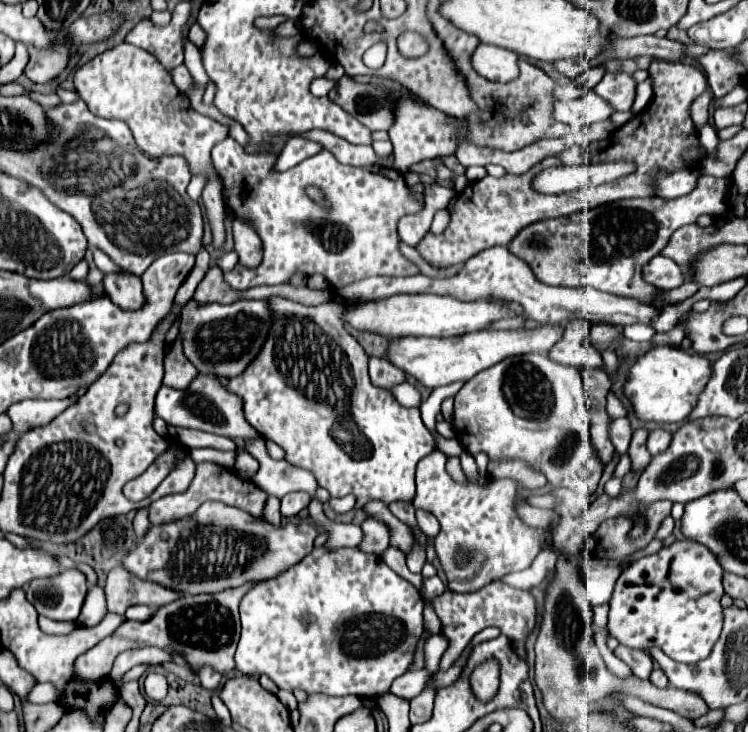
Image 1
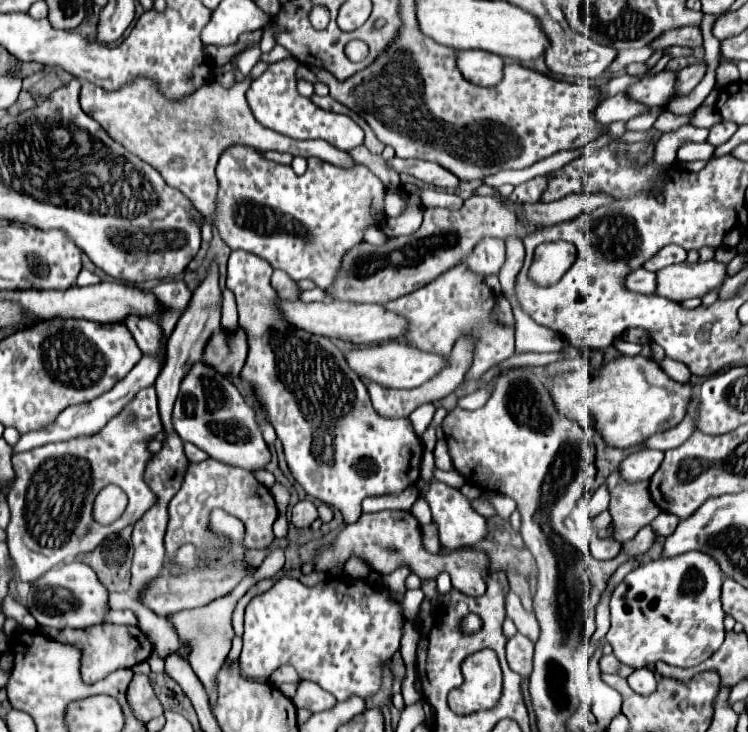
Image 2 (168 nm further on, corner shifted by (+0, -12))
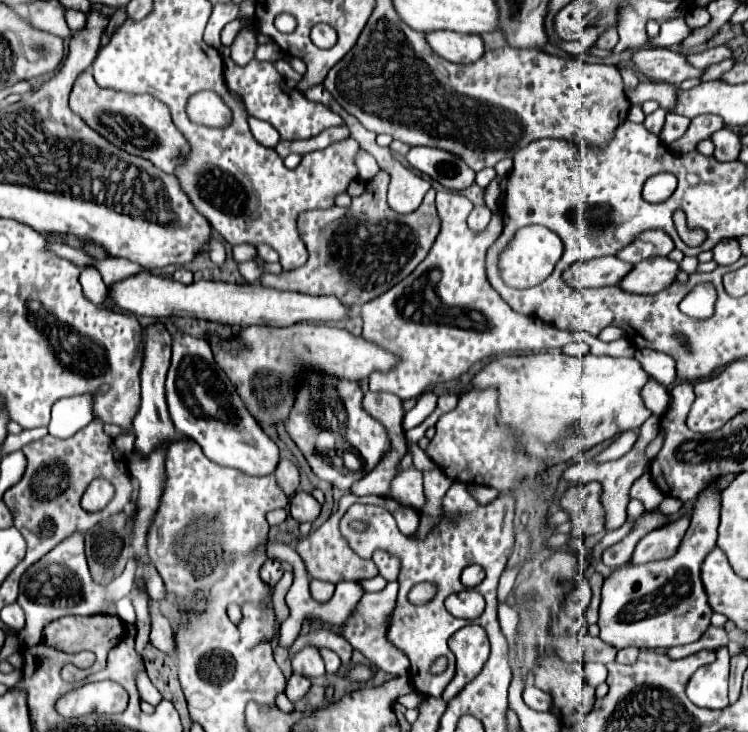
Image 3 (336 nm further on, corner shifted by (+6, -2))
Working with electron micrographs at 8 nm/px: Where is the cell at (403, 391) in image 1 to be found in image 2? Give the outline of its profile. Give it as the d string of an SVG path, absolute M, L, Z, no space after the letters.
M423 404L421 408L415 408L415 412L411 412L409 420L413 424L413 430L419 432L419 436L427 430L427 426L431 424L433 420L433 414L435 414L435 406L433 404Z

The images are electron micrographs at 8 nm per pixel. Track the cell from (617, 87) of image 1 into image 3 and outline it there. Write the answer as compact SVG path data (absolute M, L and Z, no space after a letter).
M639 48L633 52L631 60L637 64L637 68L653 78L653 80L661 80L661 82L669 82L679 86L683 80L687 78L699 78L701 70L693 68L685 54L675 52L669 48Z

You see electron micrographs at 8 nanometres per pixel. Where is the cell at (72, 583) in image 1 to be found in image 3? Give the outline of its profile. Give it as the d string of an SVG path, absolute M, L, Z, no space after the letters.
M71 534L69 538L65 538L65 542L57 544L49 554L45 554L21 576L21 590L19 590L17 604L23 608L27 624L19 632L19 640L27 646L35 646L37 642L41 642L41 632L49 622L69 614L73 616L97 614L101 612L103 602L117 602L119 598L131 594L137 567L138 563L132 557L128 560L123 574L117 578L117 582L99 586L91 580L91 574L87 568L83 534Z

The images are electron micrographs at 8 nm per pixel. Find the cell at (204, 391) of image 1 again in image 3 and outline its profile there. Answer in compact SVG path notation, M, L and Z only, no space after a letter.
M173 332L173 358L167 372L167 406L175 428L193 438L217 464L237 468L249 476L269 476L279 464L277 444L263 432L243 406L235 386L217 366L209 344L201 338Z

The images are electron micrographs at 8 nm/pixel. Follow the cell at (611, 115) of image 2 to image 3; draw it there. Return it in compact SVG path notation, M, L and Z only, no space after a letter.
M639 84L635 90L627 90L627 98L631 104L641 104L645 100L657 100L661 108L671 110L675 106L675 86L667 84Z

